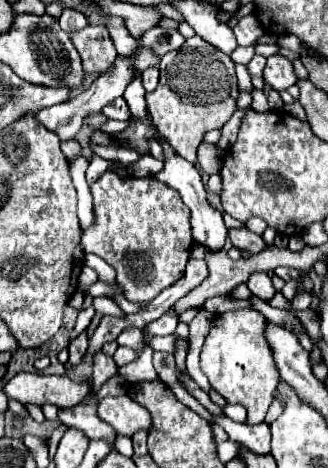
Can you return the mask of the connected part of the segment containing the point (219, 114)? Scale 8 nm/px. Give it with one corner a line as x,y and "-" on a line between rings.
200,36
188,38
178,50
162,56
160,82
154,92
146,94
146,112
156,136
164,138
172,150
196,164
196,152
204,134
222,128
236,112
240,88
234,74
234,62

